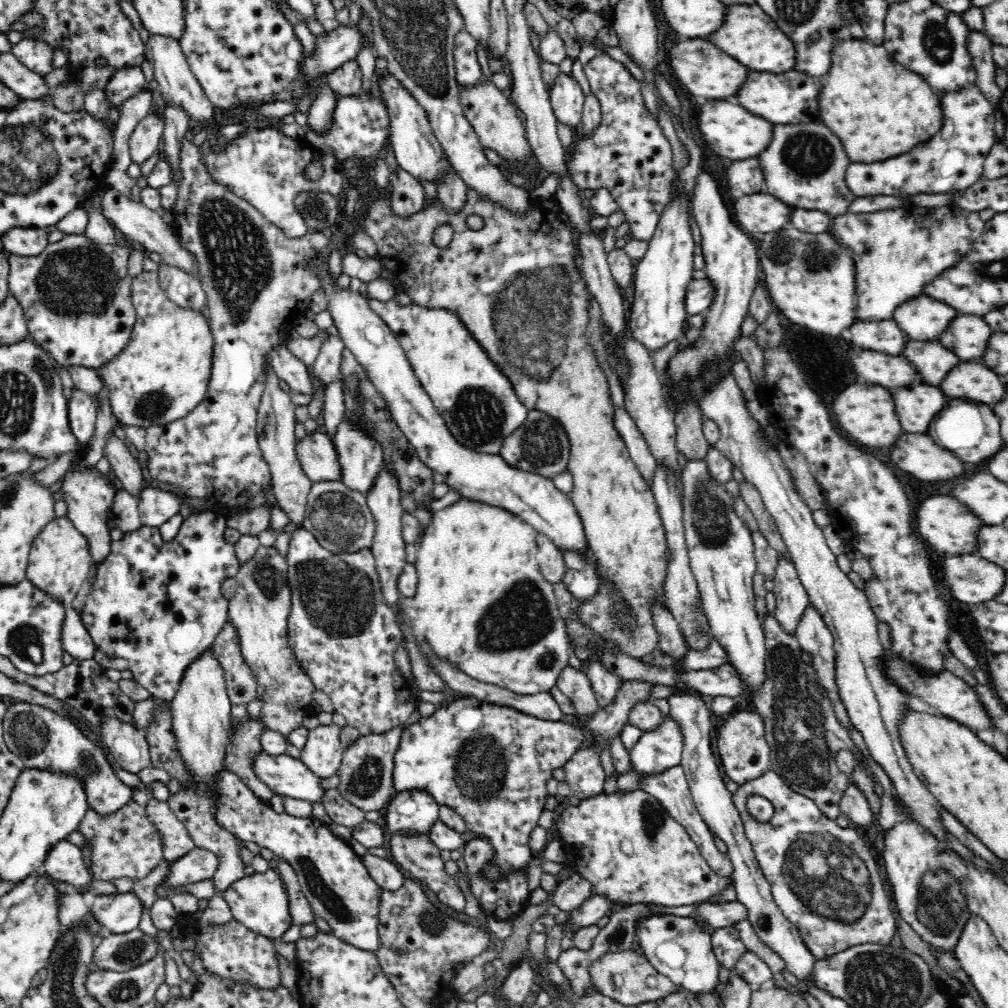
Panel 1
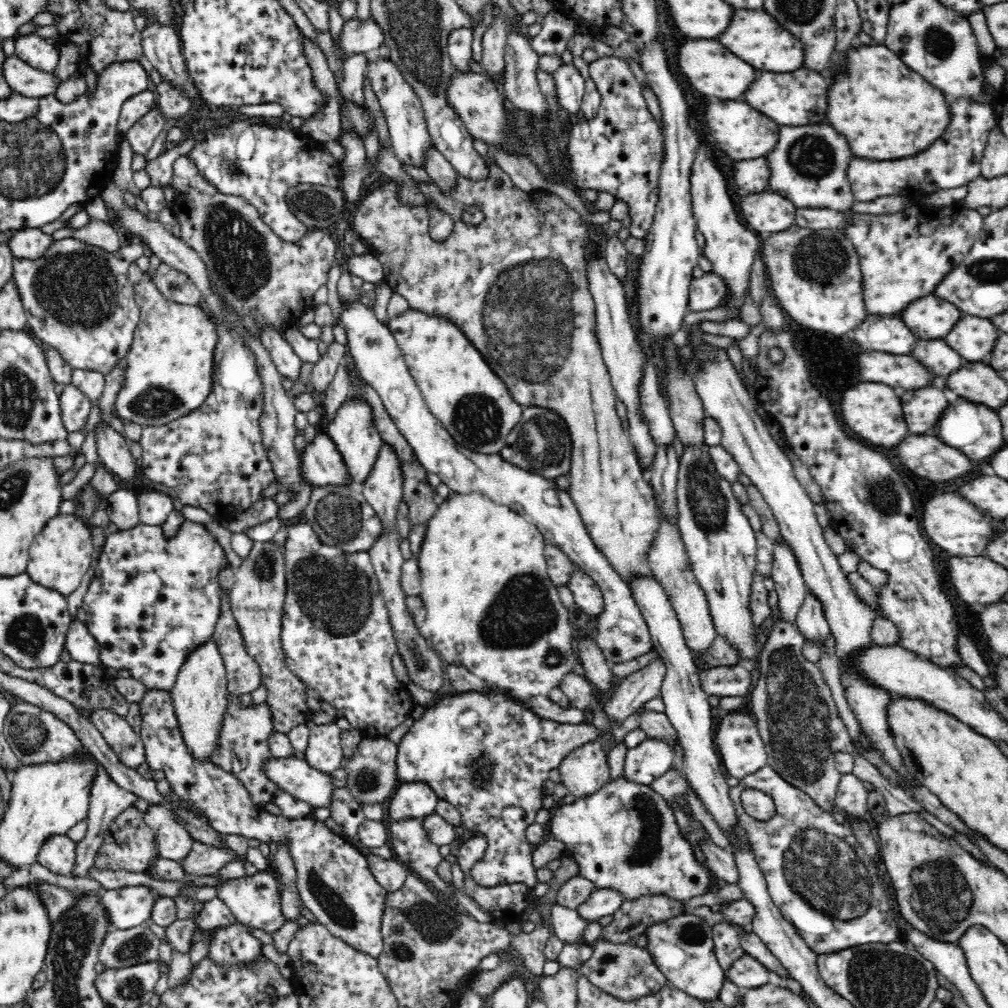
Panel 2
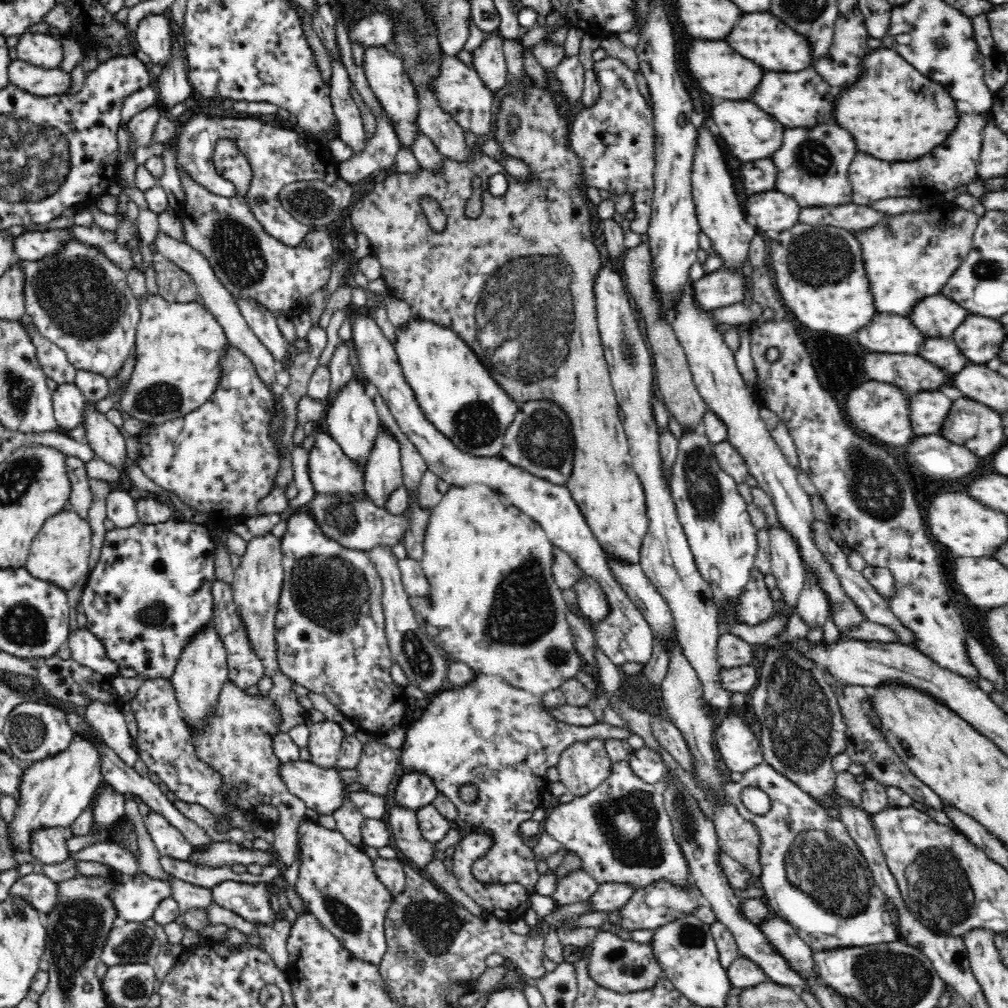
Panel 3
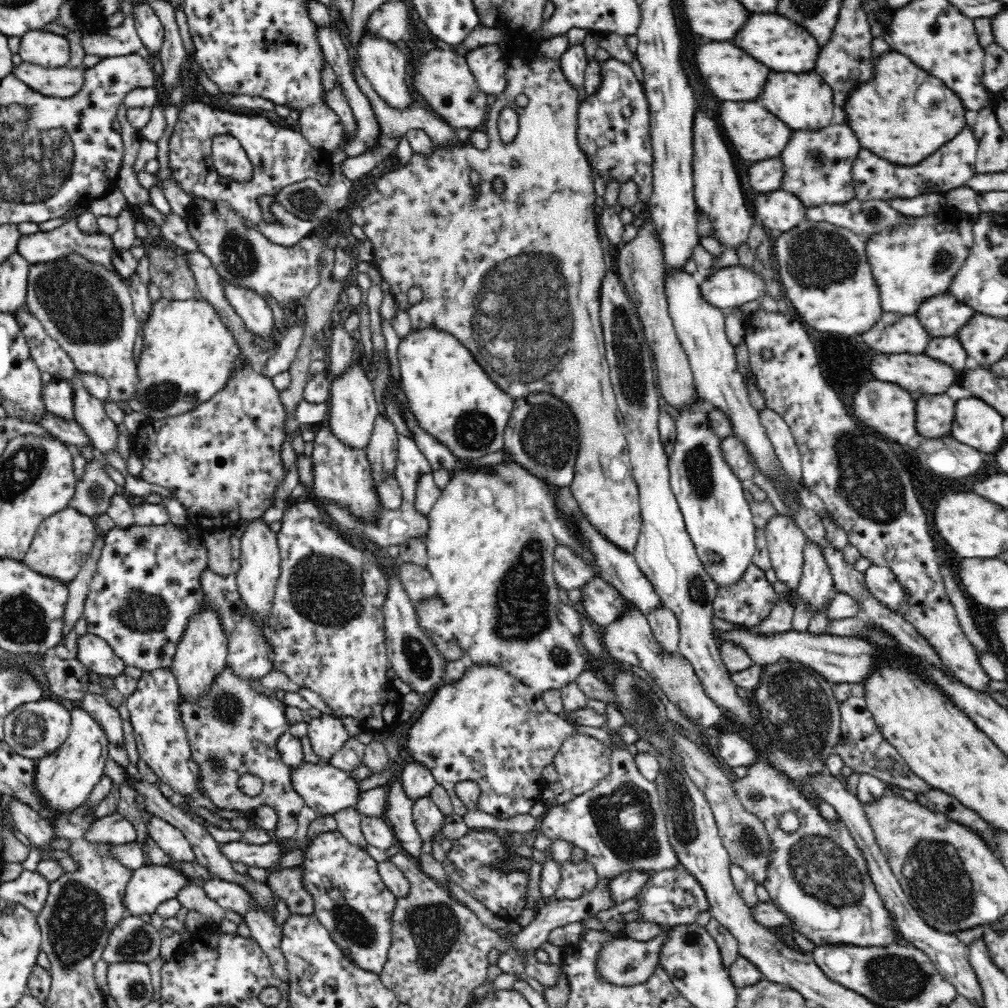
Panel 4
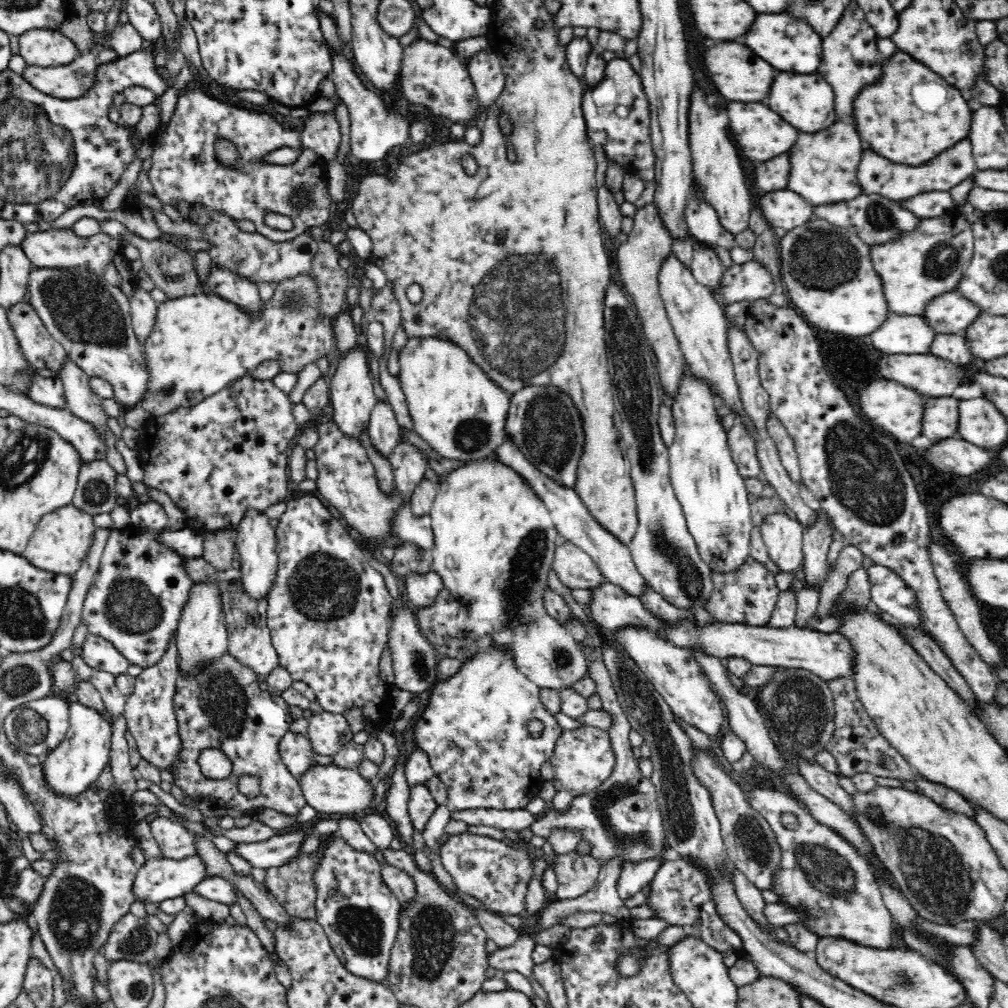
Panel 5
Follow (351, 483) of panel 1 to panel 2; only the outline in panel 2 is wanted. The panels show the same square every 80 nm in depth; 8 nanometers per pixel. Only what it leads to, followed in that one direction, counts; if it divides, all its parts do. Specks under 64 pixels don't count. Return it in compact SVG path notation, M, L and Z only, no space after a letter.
M348 400L338 409L332 422L327 424L327 435L334 441L338 452L341 452L345 460L346 468L349 469L352 482L362 486L367 481L368 475L374 468L381 446L383 445L378 431L372 423L372 409L361 400Z

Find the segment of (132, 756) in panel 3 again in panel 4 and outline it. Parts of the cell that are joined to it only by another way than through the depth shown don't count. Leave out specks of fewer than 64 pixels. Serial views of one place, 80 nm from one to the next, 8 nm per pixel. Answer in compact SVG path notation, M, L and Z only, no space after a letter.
M88 691L81 696L78 704L90 713L106 730L107 738L113 746L118 740L122 740L122 721L118 710L114 710L107 700L96 691Z

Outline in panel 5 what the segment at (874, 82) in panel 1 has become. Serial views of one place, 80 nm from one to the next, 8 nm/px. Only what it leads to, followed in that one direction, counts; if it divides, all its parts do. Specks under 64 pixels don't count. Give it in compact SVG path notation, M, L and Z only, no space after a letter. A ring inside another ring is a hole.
M899 51L884 63L888 66L886 80L882 80L878 88L866 88L866 92L858 96L858 104L854 104L862 140L866 140L890 162L924 166L944 150L954 148L956 144L969 138L974 109L968 104L961 89L948 84L946 79L932 71L928 65L906 52ZM928 90L932 92L932 104L914 104L916 100L922 100L918 96L928 96L924 94ZM948 92L950 102L942 102L946 100Z

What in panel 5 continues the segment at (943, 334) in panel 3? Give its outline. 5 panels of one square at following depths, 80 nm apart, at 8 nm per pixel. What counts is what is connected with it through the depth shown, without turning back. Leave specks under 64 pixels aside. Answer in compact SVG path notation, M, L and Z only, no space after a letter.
M958 291L937 296L927 307L924 316L937 333L961 333L979 320L981 308Z

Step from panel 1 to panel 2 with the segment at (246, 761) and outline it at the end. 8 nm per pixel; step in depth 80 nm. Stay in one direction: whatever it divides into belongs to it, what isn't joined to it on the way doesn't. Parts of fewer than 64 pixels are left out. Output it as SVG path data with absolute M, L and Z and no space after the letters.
M228 696L219 741L216 742L216 750L212 753L211 763L238 778L247 788L254 803L264 805L272 802L282 810L282 816L286 819L306 820L312 815L313 807L302 800L294 799L294 796L281 790L280 786L270 781L268 774L264 772L266 762L272 757L269 737L274 732L273 713L270 712L269 705L263 703L244 707L240 704L239 697Z

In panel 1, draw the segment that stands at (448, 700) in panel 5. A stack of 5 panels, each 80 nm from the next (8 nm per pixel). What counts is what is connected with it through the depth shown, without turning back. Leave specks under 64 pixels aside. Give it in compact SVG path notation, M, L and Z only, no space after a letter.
M465 697L439 705L433 715L411 724L400 740L393 757L394 796L402 791L424 791L439 806L452 808L466 823L468 834L484 836L494 850L494 864L486 876L498 881L502 874L526 868L535 853L531 834L545 810L548 780L554 770L566 766L580 744L586 740L584 730L552 720L540 720L518 709L496 705L476 697Z

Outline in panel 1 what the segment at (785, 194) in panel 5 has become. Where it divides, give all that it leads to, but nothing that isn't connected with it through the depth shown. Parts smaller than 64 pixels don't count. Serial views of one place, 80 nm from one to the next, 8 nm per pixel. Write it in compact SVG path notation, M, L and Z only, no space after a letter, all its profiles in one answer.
M770 193L742 196L732 208L740 228L757 236L780 230L790 221L794 209Z

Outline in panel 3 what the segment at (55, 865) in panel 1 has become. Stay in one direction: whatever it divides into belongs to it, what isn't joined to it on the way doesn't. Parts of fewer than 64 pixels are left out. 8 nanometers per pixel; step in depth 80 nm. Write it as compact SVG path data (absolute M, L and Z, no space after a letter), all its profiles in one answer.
M36 827L29 832L29 850L40 863L59 865L68 858L67 834L62 827Z

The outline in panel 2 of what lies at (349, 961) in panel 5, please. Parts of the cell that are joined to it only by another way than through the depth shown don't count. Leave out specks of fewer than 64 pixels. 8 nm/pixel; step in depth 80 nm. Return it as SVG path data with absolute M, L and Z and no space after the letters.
M148 690L140 703L142 728L139 734L150 768L168 779L170 788L180 799L201 809L214 830L244 836L247 840L254 838L268 846L273 843L277 848L284 845L294 862L296 884L305 907L335 937L356 951L377 958L382 952L381 922L388 892L375 880L369 861L356 849L355 842L334 833L312 815L306 820L272 815L264 805L254 803L238 778L216 764L195 760L185 748L168 693Z

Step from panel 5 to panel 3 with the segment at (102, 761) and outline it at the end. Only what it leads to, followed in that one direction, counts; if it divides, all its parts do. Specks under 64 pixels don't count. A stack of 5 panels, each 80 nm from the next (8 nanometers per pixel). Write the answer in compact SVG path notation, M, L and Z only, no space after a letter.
M94 729L90 733L94 734L94 738L88 733L74 733L66 750L31 763L20 786L22 799L18 801L14 818L7 826L9 845L30 851L29 832L32 829L62 827L65 830L87 808L103 782L101 746L95 740L100 737Z

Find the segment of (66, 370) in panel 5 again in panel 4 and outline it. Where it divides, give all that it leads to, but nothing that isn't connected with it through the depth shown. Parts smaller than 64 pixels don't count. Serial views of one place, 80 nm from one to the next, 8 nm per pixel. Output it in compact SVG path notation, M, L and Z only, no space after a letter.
M78 370L66 382L72 387L73 418L84 427L98 451L103 454L112 452L118 444L118 431L117 425L104 411L104 402L83 386Z

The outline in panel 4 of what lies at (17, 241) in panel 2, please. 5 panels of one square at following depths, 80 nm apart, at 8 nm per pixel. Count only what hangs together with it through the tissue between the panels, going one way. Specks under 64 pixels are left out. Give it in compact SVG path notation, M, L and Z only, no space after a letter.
M70 220L58 228L51 231L37 231L27 234L20 238L17 251L24 256L24 259L32 265L59 263L59 261L70 259L72 256L82 257L90 261L92 265L104 267L108 272L114 272L114 275L120 272L114 267L113 258L118 256L118 250L114 246L111 235L106 233L84 234L76 224L75 220Z

